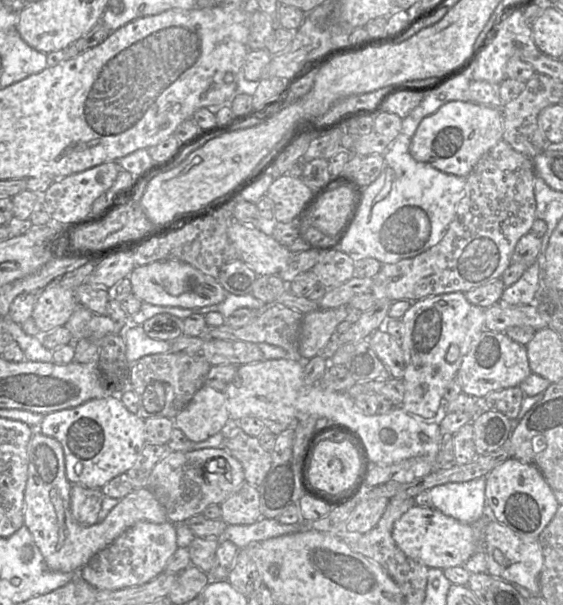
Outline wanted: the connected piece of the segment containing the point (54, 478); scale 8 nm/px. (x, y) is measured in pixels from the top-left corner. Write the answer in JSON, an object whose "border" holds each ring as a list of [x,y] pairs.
{"border":[[[36,429],[27,446],[28,453],[28,478],[25,488],[24,524],[31,532],[33,539],[40,549],[47,567],[56,572],[79,572],[98,552],[112,544],[127,529],[140,521],[155,524],[168,520],[164,507],[157,500],[148,487],[134,489],[109,512],[103,521],[94,525],[85,526],[78,523],[71,512],[72,483],[66,477],[65,457],[62,445],[52,437],[42,434]]]}

